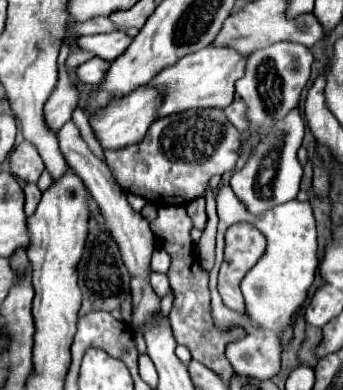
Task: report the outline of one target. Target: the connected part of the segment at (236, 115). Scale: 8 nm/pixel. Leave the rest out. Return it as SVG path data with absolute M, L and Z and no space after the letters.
M236 98L228 108L226 108L226 116L230 118L230 122L234 126L238 126L238 130L248 130L250 122L246 118L246 102L242 98Z

